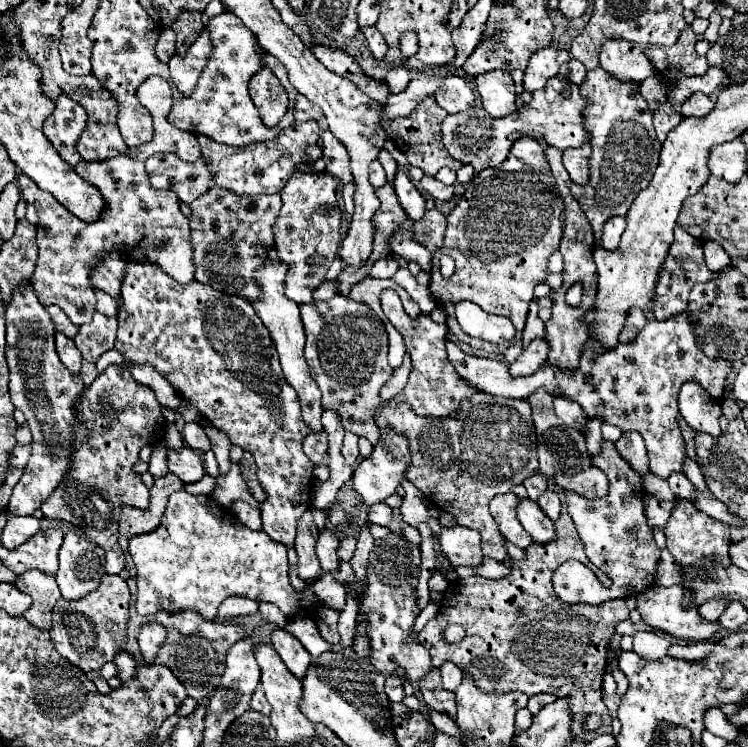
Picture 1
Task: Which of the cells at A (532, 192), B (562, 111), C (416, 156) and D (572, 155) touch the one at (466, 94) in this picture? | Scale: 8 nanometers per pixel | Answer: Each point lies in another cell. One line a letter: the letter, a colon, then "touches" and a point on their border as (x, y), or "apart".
A: apart
B: touches (460, 111)
C: touches (439, 105)
D: apart

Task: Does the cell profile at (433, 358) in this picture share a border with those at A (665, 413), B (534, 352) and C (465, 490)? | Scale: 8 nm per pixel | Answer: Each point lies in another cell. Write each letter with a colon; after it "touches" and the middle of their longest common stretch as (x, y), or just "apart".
A: touches (454, 368)
B: apart
C: touches (432, 416)

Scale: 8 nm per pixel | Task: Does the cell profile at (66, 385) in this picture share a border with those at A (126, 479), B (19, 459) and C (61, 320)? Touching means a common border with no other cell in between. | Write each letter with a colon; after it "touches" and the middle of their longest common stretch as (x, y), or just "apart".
A: touches (71, 449)
B: touches (30, 455)
C: touches (51, 318)

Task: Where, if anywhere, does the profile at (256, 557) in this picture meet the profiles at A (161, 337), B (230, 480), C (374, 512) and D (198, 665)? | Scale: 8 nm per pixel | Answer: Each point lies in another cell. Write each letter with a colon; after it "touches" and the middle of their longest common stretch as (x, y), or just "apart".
A: touches (273, 540)
B: touches (219, 505)
C: apart
D: touches (184, 609)

